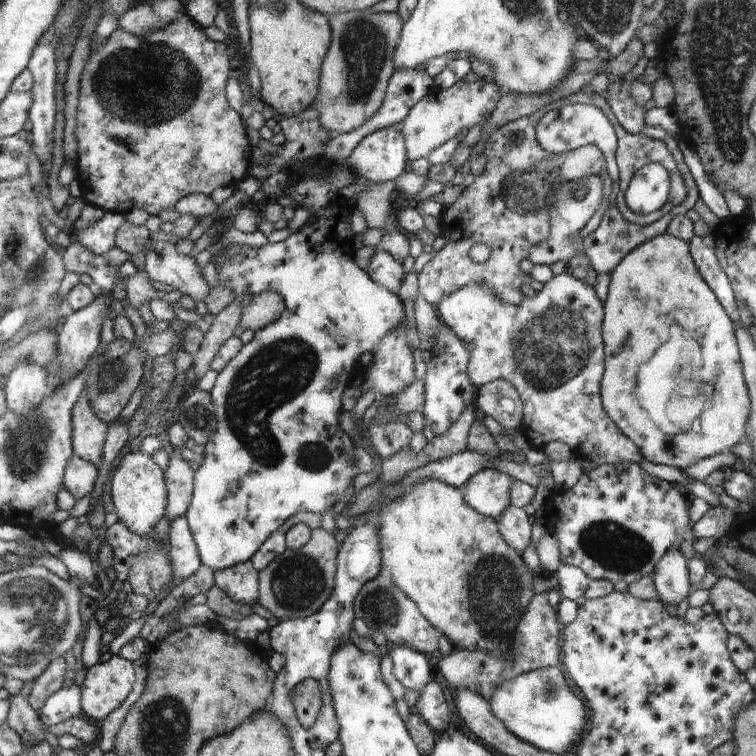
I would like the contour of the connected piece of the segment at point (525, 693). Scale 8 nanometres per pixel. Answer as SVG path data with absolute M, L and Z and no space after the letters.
M559 667L537 669L507 679L490 696L489 706L492 714L502 725L523 742L539 750L562 754L572 746L586 724L584 704L566 684Z

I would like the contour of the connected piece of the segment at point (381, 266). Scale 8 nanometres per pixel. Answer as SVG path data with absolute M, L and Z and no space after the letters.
M377 249L372 256L366 273L377 284L389 289L392 293L396 293L398 286L402 284L402 276L404 276L404 270L396 258L381 249Z

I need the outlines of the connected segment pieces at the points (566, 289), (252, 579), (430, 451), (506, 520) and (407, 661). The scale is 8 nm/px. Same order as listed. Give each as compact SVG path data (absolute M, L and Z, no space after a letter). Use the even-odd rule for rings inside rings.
M562 272L560 276L553 276L553 278L537 292L533 298L524 297L523 302L520 305L508 305L502 301L502 298L498 294L493 292L491 287L488 287L483 283L469 283L465 286L459 287L458 290L452 292L450 295L444 295L439 304L435 306L437 315L454 333L458 336L459 340L464 341L468 349L470 350L469 361L469 380L472 385L478 389L490 381L497 379L503 379L510 382L514 389L518 392L522 410L523 418L520 426L522 435L526 438L529 446L543 450L551 441L559 441L566 444L570 451L573 452L574 459L585 458L593 461L596 465L616 465L621 463L635 463L639 464L644 454L637 448L629 437L626 437L616 425L613 424L613 420L606 415L601 402L601 379L605 368L605 355L603 352L603 337L601 334L601 327L603 324L603 304L598 298L596 290L584 285L582 281L577 280L572 274L566 274Z
M254 560L217 572L217 586L233 602L252 607L258 600L258 572Z
M467 404L445 434L436 435L432 442L427 442L424 454L432 461L440 461L464 453L467 450L468 433L475 419L474 404Z
M510 505L497 522L504 540L522 553L532 544L532 525L528 517L523 508Z
M395 645L389 646L386 651L394 663L394 676L406 691L414 690L420 695L433 681L433 668L421 653Z

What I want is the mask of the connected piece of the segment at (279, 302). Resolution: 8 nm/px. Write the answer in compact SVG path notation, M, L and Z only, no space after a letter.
M271 289L258 292L252 295L250 304L243 308L239 325L243 330L250 328L256 332L276 322L285 309L285 301L278 292Z

